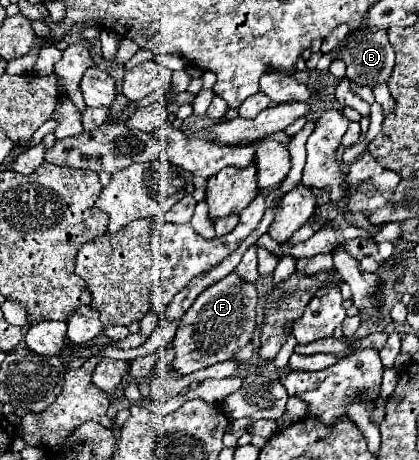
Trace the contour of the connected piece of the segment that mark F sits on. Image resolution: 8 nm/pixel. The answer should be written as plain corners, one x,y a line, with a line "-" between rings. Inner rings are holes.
234,272
208,286
194,300
188,314
178,324
178,332
174,338
174,370
180,374
190,374
212,364
230,360
234,352
238,352
252,340
252,334
256,330
256,302
256,286
248,282
242,284
242,278
238,278
238,274

